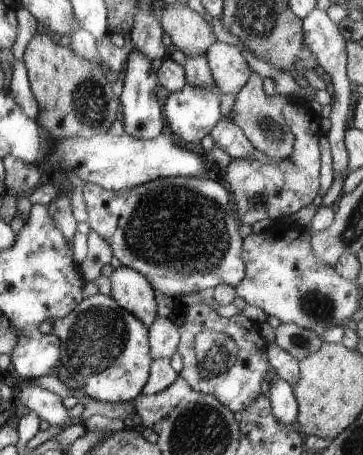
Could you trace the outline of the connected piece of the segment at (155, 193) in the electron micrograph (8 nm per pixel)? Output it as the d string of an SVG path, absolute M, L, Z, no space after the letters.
M200 176L168 177L122 191L107 191L98 185L84 183L83 194L91 230L110 245L122 267L145 275L154 290L174 299L185 294L211 292L218 285L235 288L245 278L238 222L230 206L230 194L218 181Z

